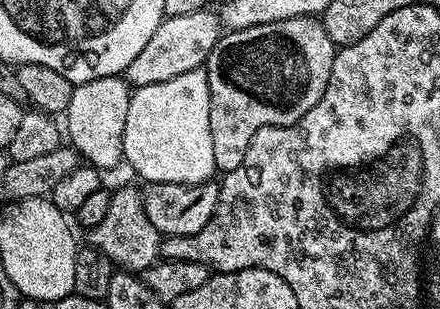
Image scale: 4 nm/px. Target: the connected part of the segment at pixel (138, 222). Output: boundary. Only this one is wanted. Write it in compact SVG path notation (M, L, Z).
M137 185L123 186L112 193L109 212L89 232L90 245L101 251L116 267L127 272L142 272L154 262L160 261L159 244L161 235L157 228L153 228L152 221L145 214L142 189Z

